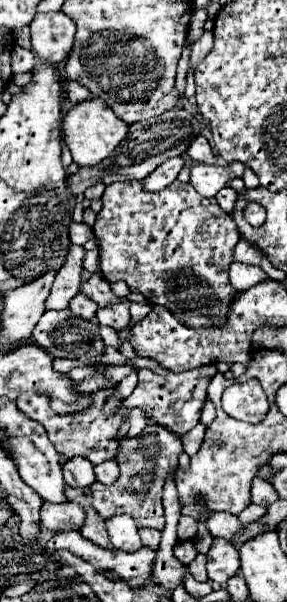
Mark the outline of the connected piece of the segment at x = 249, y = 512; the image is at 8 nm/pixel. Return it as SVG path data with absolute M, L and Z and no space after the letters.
M250 503L237 518L239 518L241 524L247 524L247 522L253 522L253 520L259 520L261 514L265 514L265 507Z

